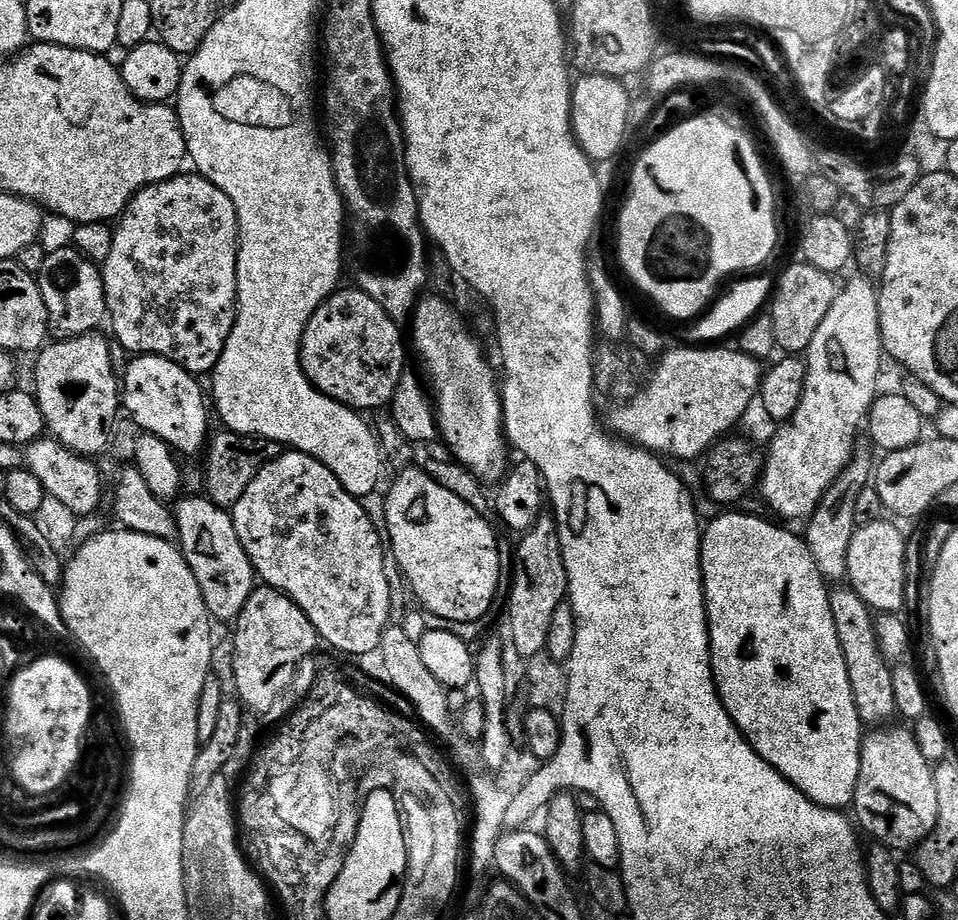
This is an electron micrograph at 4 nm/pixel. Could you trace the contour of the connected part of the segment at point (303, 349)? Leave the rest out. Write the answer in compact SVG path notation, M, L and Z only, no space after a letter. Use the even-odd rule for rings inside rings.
M337 290L320 305L304 327L304 337L300 343L300 364L308 380L319 392L337 400L347 408L365 410L364 408L380 408L391 405L400 378L406 372L404 367L404 344L400 341L401 325L374 302L364 292Z

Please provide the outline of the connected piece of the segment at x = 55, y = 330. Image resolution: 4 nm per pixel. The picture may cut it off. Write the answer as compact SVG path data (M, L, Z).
M75 247L49 251L38 275L40 292L45 300L49 333L57 341L73 340L76 336L86 336L96 328L106 316L104 303L104 277L101 269L87 260Z

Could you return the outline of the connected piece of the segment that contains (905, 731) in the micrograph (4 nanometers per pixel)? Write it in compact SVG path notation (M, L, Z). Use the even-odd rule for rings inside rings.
M896 726L877 727L863 737L854 820L872 835L875 843L893 850L914 850L938 822L938 790L934 790L933 765L922 756L913 729L892 727Z

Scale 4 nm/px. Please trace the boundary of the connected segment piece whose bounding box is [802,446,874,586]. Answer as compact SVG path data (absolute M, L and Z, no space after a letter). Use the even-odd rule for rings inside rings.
M863 446L857 447L852 453L852 461L838 474L838 478L826 490L822 502L814 510L814 514L806 521L808 529L802 532L803 539L808 545L814 558L814 566L822 574L829 585L836 586L848 579L848 559L850 558L850 542L858 527L854 518L854 505L858 502L858 494L869 487L874 476L874 459Z

